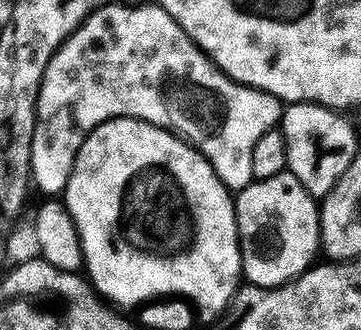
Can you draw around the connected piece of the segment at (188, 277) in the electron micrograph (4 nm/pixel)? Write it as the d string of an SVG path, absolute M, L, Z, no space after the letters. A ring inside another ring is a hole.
M114 117L112 121L90 130L84 137L87 138L78 142L75 162L65 177L65 204L75 223L77 245L79 241L83 248L83 261L87 264L86 276L90 284L108 302L118 299L125 304L151 303L166 289L179 289L199 297L206 312L222 314L235 293L235 284L241 281L243 267L232 190L225 188L210 163L182 137L147 121L138 121L135 117ZM143 165L167 165L167 169L171 169L171 177L179 181L175 197L179 197L179 201L187 201L187 205L175 205L175 209L191 209L191 213L195 213L191 221L151 221L151 217L155 217L151 209L143 209L139 225L131 225L131 221L123 221L123 217L119 217L119 193L123 193L127 177L135 177ZM127 233L139 233L139 245L143 245L143 249L135 249L135 241L127 241Z

